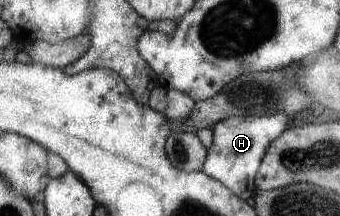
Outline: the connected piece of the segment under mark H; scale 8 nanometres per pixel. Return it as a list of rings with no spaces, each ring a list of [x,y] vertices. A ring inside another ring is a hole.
[[[277,112],[268,116],[234,116],[213,126],[213,142],[208,150],[203,171],[218,182],[225,183],[242,200],[257,196],[256,178],[266,149],[288,128],[288,114]]]

